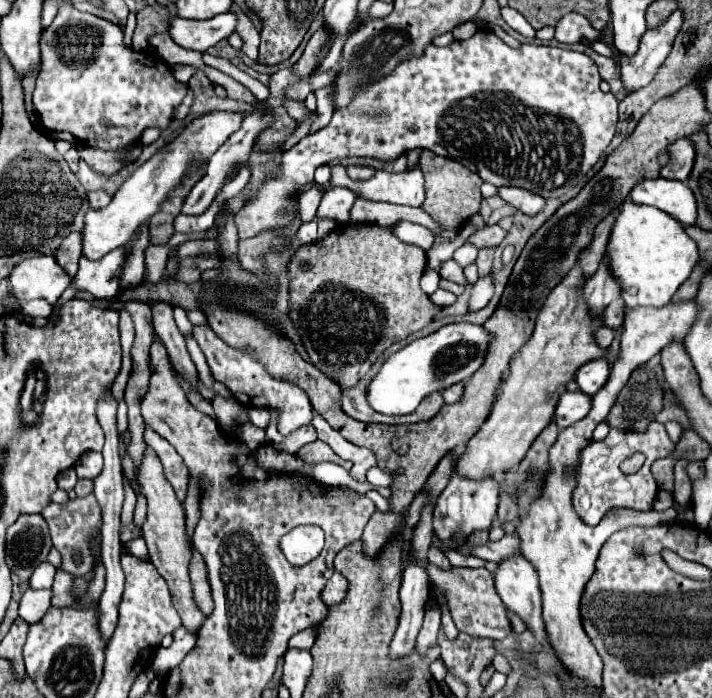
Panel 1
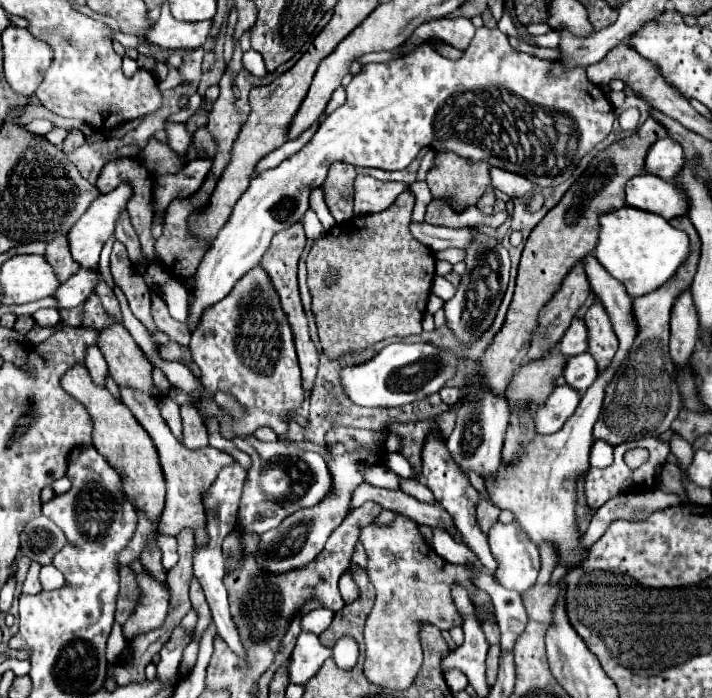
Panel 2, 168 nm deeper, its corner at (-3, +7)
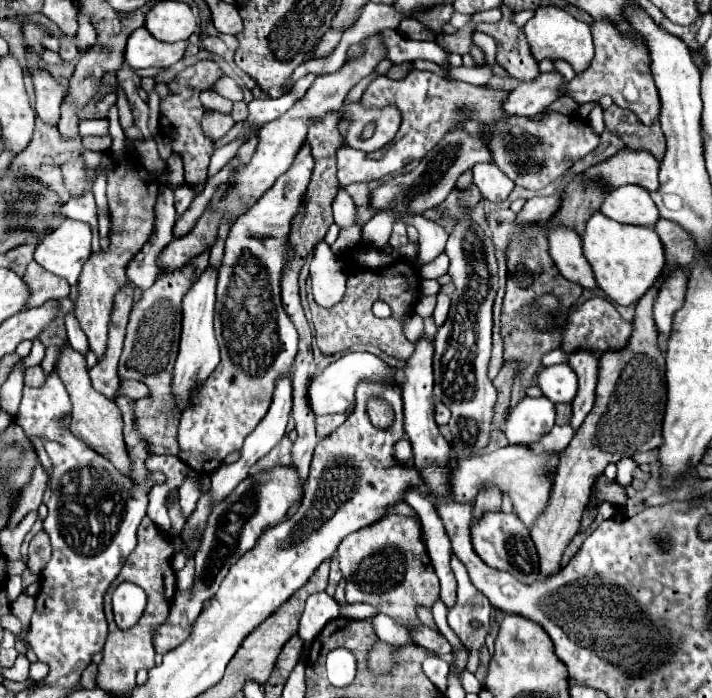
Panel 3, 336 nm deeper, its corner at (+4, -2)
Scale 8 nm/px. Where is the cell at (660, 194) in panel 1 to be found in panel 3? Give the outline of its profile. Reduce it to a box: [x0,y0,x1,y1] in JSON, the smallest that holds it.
[601,186,659,226]

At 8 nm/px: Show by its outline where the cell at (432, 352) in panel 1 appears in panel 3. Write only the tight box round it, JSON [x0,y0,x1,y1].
[307,352,395,416]

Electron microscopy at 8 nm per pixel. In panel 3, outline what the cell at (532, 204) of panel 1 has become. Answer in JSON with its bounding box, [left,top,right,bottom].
[471,162,515,202]

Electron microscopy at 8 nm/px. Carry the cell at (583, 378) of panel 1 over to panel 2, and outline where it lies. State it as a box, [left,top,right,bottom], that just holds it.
[564,353,598,393]

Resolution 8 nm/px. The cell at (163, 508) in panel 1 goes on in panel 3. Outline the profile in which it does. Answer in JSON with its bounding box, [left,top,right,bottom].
[55,342,131,476]

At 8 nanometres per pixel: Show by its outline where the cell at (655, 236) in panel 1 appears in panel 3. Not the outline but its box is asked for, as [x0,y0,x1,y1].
[581,212,663,306]

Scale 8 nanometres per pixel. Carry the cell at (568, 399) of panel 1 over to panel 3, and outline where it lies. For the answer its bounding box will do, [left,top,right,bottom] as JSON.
[505,396,555,444]

